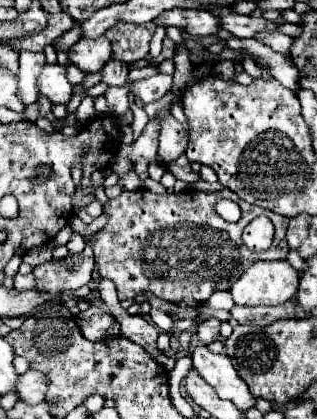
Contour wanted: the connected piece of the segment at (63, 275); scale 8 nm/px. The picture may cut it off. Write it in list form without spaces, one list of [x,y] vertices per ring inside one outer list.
[[[86,244],[82,254],[70,254],[64,260],[50,260],[32,270],[36,278],[36,286],[42,292],[50,292],[54,296],[62,296],[64,292],[74,292],[80,286],[86,286],[92,280],[94,268],[94,252],[92,246]]]

